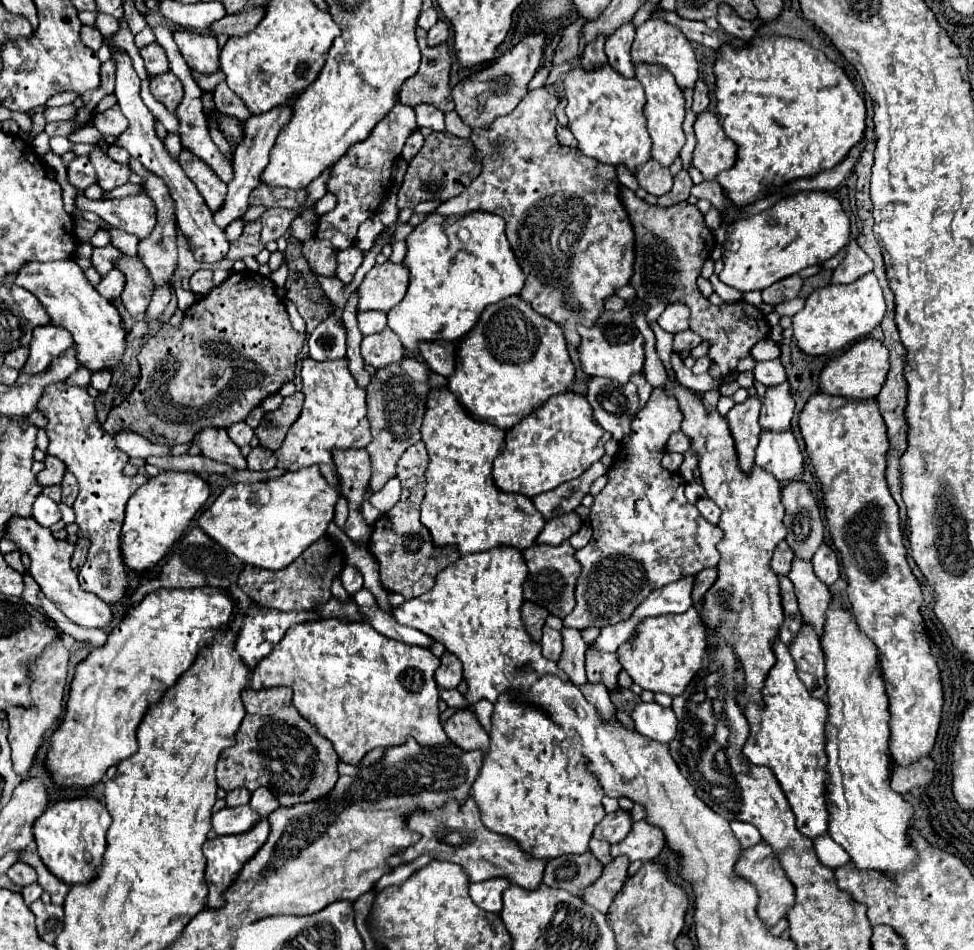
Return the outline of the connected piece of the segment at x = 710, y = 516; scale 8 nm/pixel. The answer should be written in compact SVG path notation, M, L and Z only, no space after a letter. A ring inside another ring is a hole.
M700 498L700 500L696 502L696 508L700 510L700 514L702 514L710 524L718 524L720 508L718 508L710 498Z

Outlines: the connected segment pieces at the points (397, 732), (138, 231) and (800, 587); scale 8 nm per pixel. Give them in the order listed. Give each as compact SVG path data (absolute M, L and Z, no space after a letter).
M330 618L302 622L288 628L272 654L264 658L260 666L256 666L250 686L254 690L290 686L294 690L294 704L300 714L310 718L310 722L318 726L320 734L334 744L334 750L342 762L354 764L360 762L372 748L400 746L408 738L414 738L420 746L440 746L450 742L442 728L438 710L440 692L434 680L438 666L440 658L436 658L428 648L408 646L404 642L386 638L366 622L340 622L338 618Z
M78 192L76 204L80 210L96 212L112 228L120 228L128 234L134 234L138 240L150 236L156 226L156 206L144 192L138 196L114 200L88 200L84 192Z
M794 558L788 578L792 580L796 590L802 620L822 638L826 626L826 612L832 602L832 594L828 586L824 586L824 582L816 578L812 564L800 558Z

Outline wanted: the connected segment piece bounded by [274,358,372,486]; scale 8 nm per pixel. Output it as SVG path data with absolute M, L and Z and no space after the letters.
M312 358L302 360L302 392L304 392L306 400L304 400L302 414L290 426L282 448L274 452L276 460L278 460L278 468L300 470L300 468L308 468L308 466L318 464L322 474L324 474L324 478L328 480L328 484L330 486L338 486L340 478L338 478L338 474L334 470L332 450L336 450L336 448L360 448L360 446L368 446L372 442L370 422L368 422L368 416L366 416L366 392L356 386L356 380L352 378L352 374L350 374L346 364L348 364L346 358L326 360L326 362L316 362Z

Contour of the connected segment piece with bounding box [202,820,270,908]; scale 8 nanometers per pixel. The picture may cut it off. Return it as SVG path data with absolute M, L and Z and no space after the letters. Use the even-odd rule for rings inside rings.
M258 820L248 832L244 834L232 834L232 836L216 836L214 840L206 840L202 846L202 852L206 856L206 884L208 886L208 908L216 908L222 906L224 902L224 890L228 888L228 884L232 882L232 878L236 878L240 866L244 866L244 862L248 862L248 858L252 858L252 854L256 854L256 850L260 850L260 846L264 846L264 842L270 836L270 822L268 820Z

